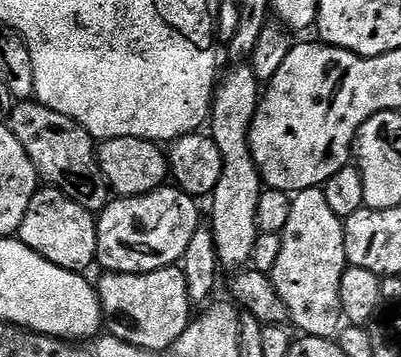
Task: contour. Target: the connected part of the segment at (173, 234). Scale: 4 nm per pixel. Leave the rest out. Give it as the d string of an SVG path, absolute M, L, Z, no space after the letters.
M165 186L163 188L156 188L150 194L145 196L125 196L123 198L109 199L108 204L101 212L98 213L96 222L96 229L98 230L98 250L96 251L96 264L103 269L104 272L121 272L126 274L129 278L139 278L144 276L147 272L154 270L162 270L163 268L170 268L179 265L180 259L186 254L186 246L190 246L190 238L194 238L194 234L202 227L202 220L200 220L200 208L197 197L186 194L180 188L175 186Z

